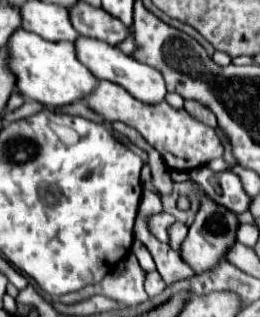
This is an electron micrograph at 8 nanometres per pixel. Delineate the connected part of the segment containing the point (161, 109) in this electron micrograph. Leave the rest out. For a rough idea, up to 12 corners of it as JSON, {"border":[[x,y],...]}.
{"border":[[101,80],[87,102],[133,126],[167,168],[223,158],[213,126],[167,100],[143,104]]}

